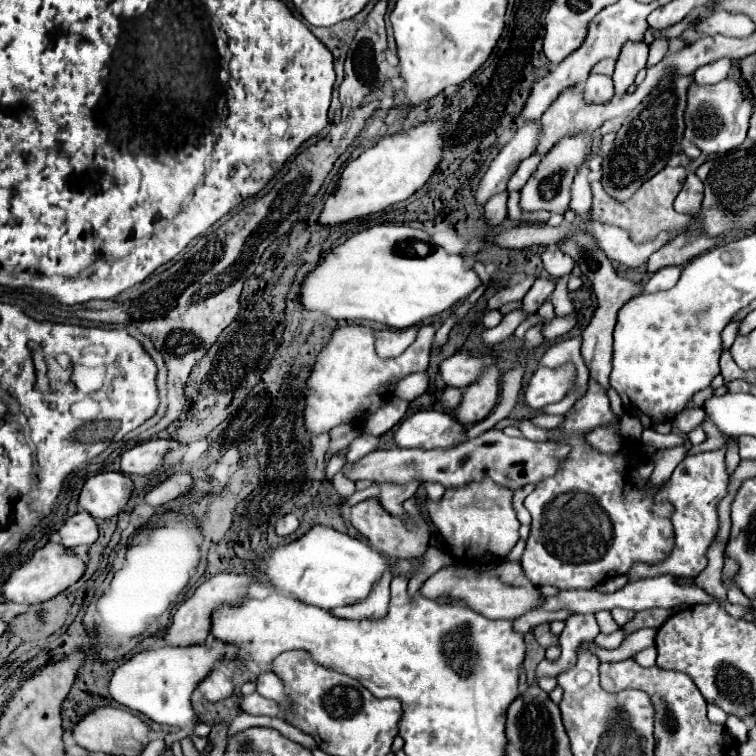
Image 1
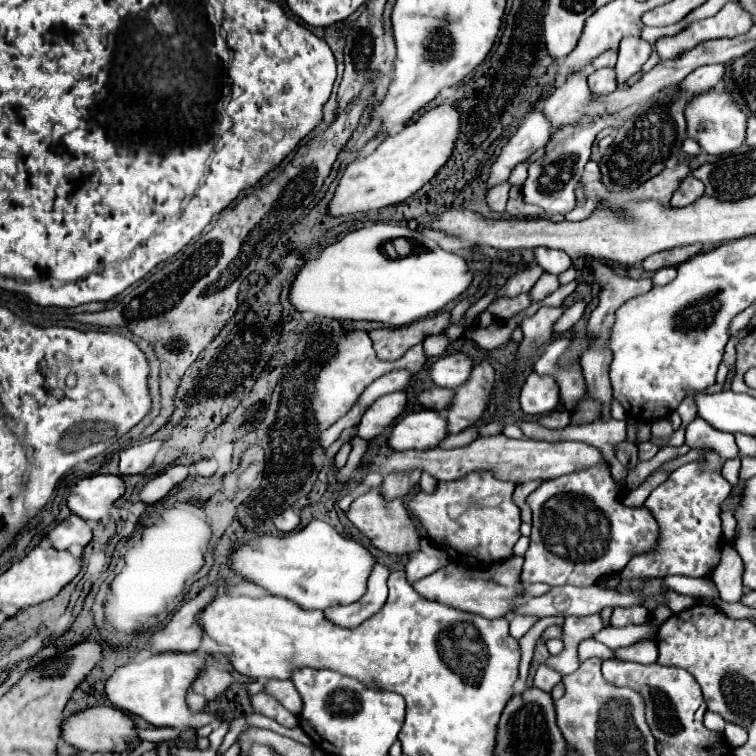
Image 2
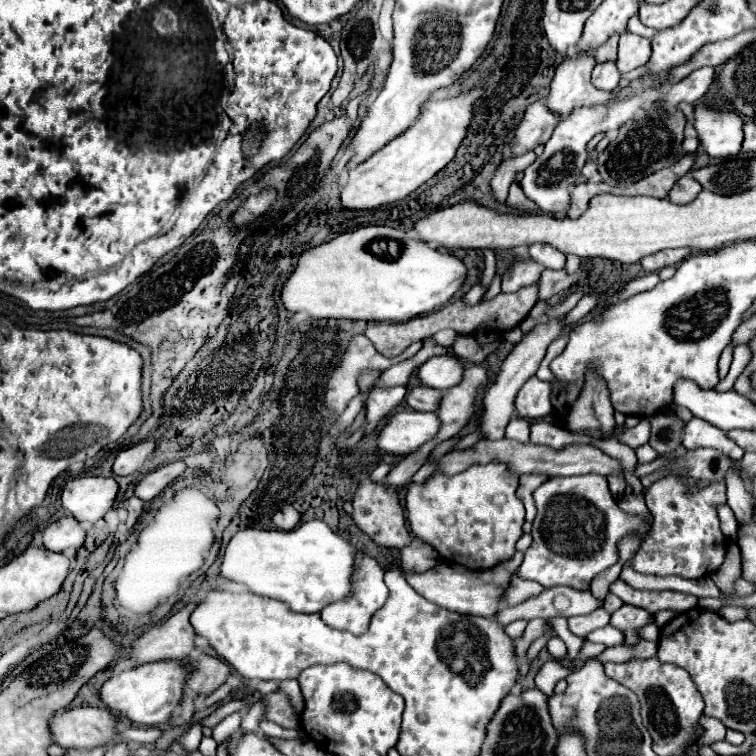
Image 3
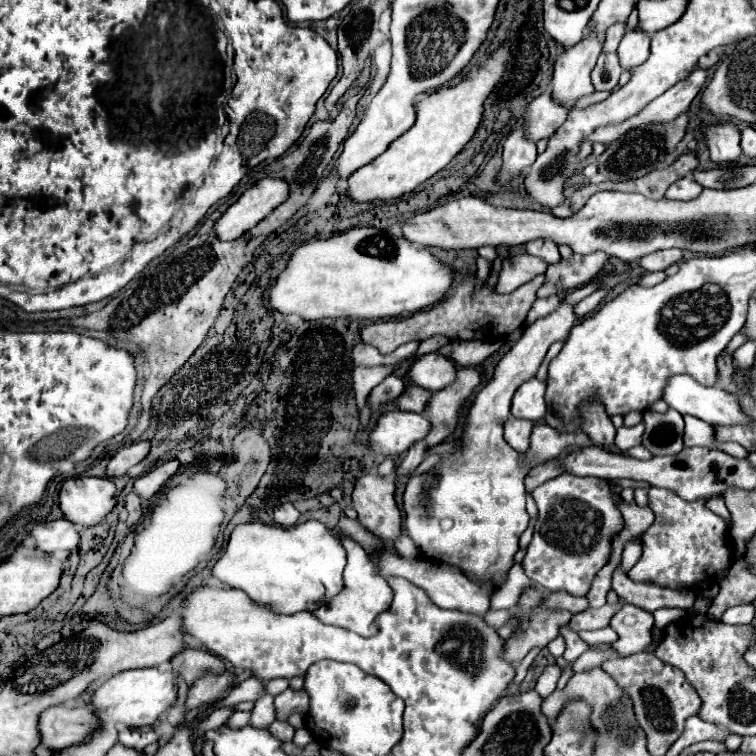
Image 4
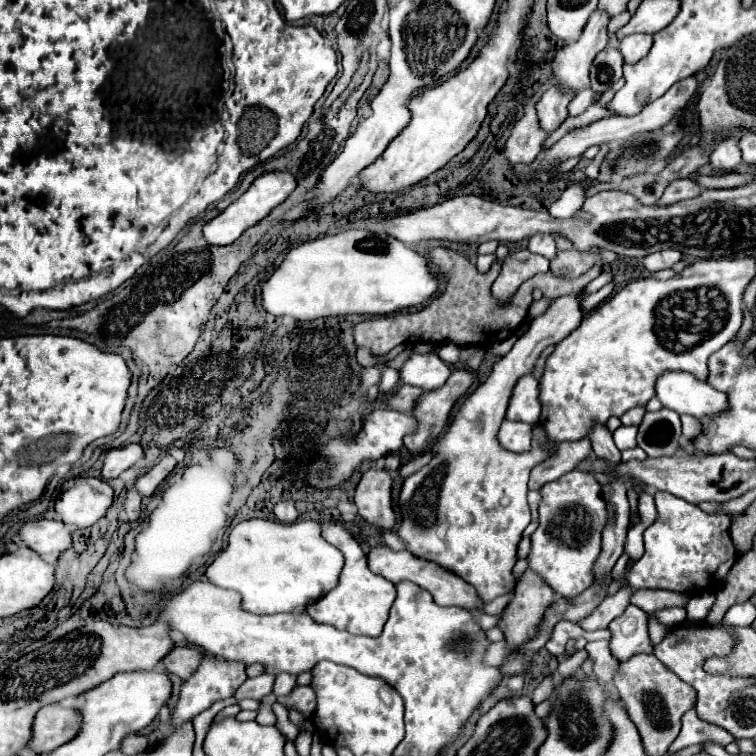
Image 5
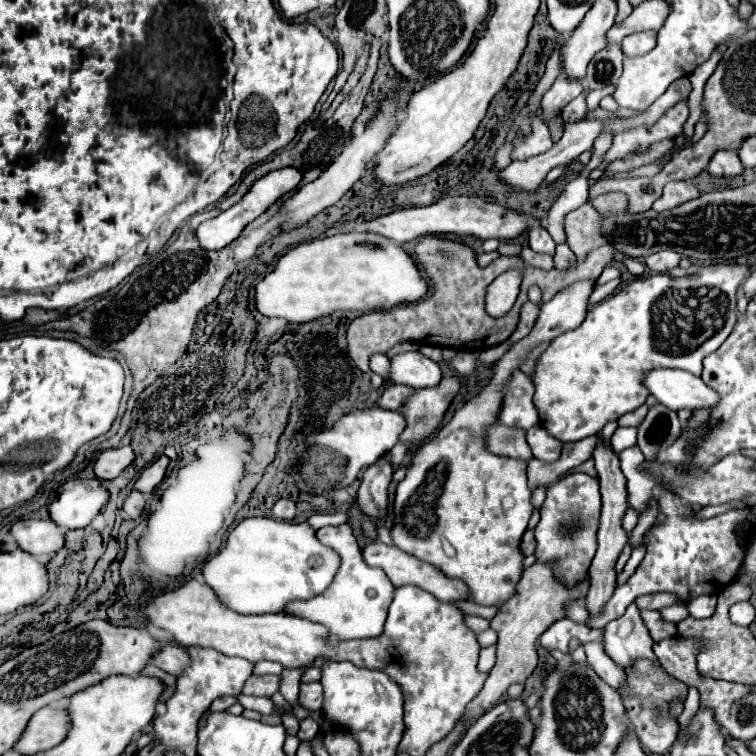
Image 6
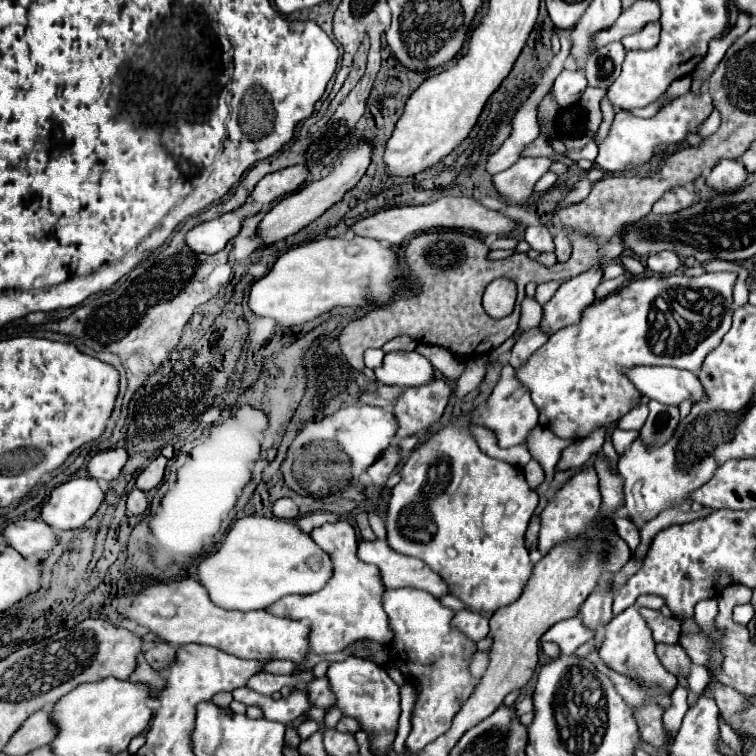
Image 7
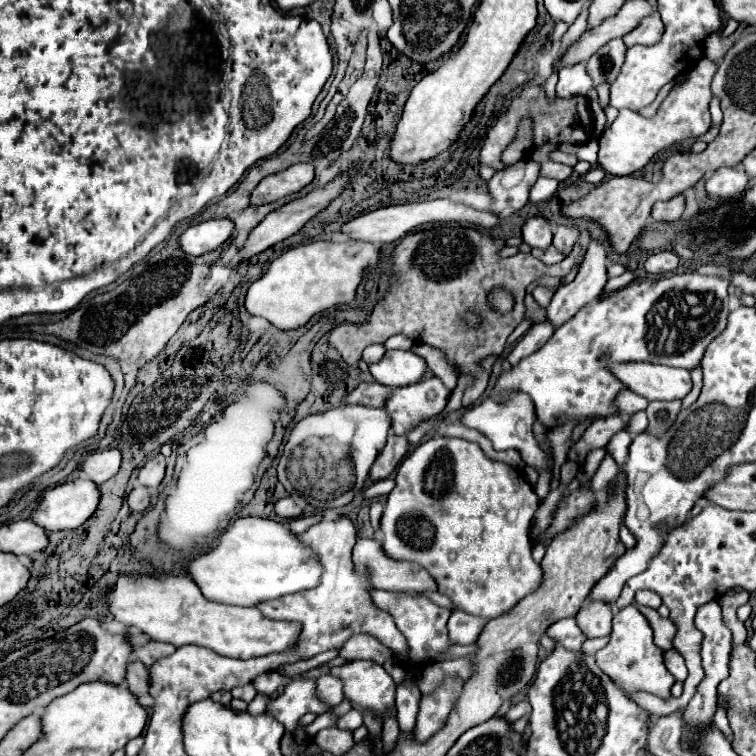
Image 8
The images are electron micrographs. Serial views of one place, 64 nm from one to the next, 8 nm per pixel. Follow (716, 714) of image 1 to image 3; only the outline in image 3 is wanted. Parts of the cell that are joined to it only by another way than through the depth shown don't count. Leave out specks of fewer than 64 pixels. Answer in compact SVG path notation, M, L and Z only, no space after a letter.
M705 717L703 721L704 735L697 741L698 745L710 745L719 740L724 740L727 728L719 720Z

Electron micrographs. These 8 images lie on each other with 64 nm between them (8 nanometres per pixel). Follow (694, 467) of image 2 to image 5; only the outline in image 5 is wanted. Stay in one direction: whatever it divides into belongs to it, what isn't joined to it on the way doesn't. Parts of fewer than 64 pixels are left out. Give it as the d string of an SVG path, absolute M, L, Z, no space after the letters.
M656 492L656 520L644 530L644 556L628 570L626 578L630 588L622 588L616 596L608 596L590 616L578 622L584 630L608 628L608 624L624 612L630 604L630 594L640 588L664 588L678 592L696 592L704 586L704 580L724 580L732 564L736 562L736 548L730 540L728 514L706 514L696 504L684 502L668 492Z

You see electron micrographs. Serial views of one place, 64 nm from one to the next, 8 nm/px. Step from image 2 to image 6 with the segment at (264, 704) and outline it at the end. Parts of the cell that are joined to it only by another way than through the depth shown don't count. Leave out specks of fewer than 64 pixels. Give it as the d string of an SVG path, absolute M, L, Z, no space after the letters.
M310 682L310 684L300 684L300 696L298 704L304 706L310 712L316 712L322 708L322 688L320 682Z

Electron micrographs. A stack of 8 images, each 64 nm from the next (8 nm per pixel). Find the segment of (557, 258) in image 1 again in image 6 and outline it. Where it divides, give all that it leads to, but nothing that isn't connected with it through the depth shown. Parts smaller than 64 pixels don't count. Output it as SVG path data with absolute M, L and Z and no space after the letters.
M532 228L528 232L528 236L530 236L530 248L534 252L542 252L542 254L550 254L550 256L554 254L556 244L554 244L552 236L544 228Z

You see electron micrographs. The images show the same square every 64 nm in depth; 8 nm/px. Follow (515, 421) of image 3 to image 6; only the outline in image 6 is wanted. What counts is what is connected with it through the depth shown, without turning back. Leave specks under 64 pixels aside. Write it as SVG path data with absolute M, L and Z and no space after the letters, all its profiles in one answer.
M496 424L488 430L488 448L496 454L512 456L512 458L530 458L530 446L526 442L526 430L508 428L504 424Z

